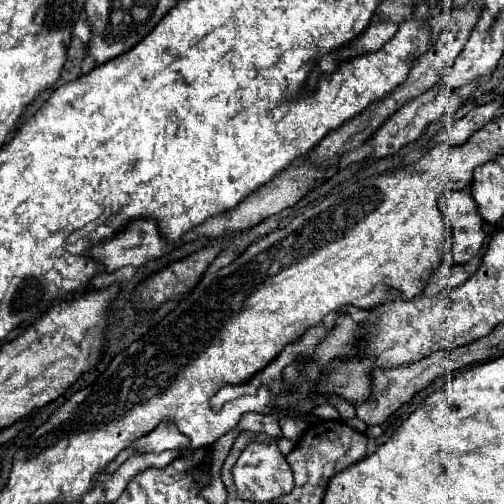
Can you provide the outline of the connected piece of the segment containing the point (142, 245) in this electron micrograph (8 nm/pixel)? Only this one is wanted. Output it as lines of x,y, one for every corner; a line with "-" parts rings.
145,221
133,223
129,231
121,231
121,235
117,235
117,239
109,239
105,247
97,247
97,251
93,251
93,259
101,259
107,273
113,273
125,265
141,267
147,261
169,253
171,249
173,247
165,247
165,243
161,243
157,225

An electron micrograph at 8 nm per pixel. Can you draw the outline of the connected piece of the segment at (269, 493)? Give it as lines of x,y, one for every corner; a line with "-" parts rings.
269,439
269,441
251,441
243,453
239,455
237,463
233,465
233,483
235,483
235,493
239,499
245,501
255,501
255,503
263,503
263,501
273,501
281,495
291,493
293,489
293,475
291,475
291,467
285,459
285,455
279,451
277,447
277,439

